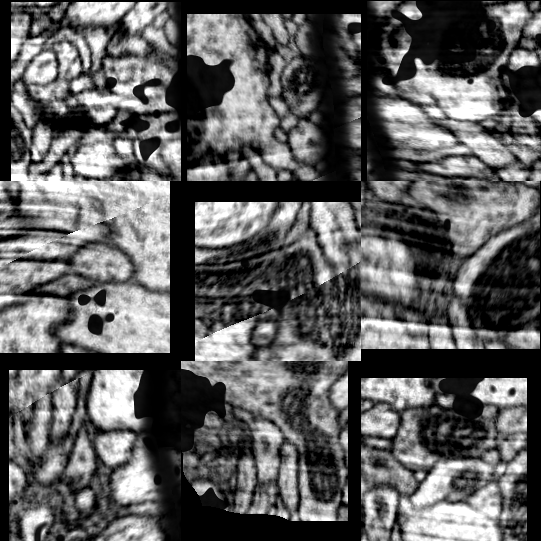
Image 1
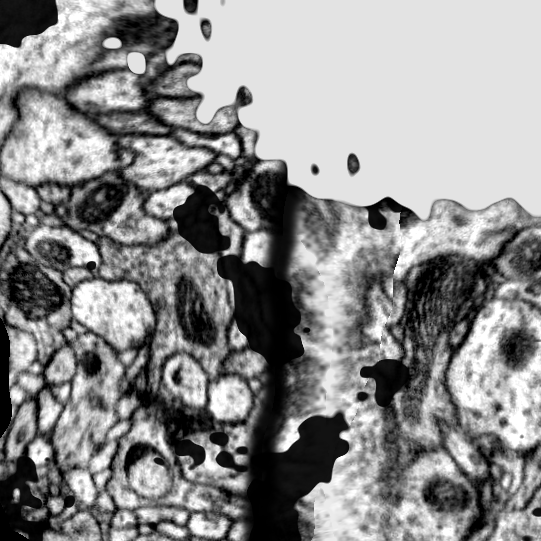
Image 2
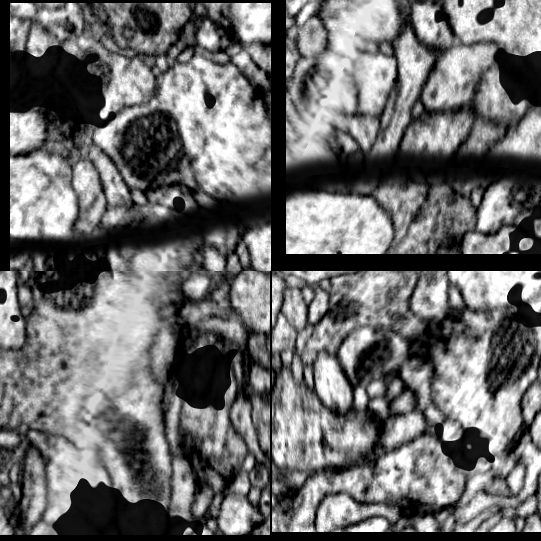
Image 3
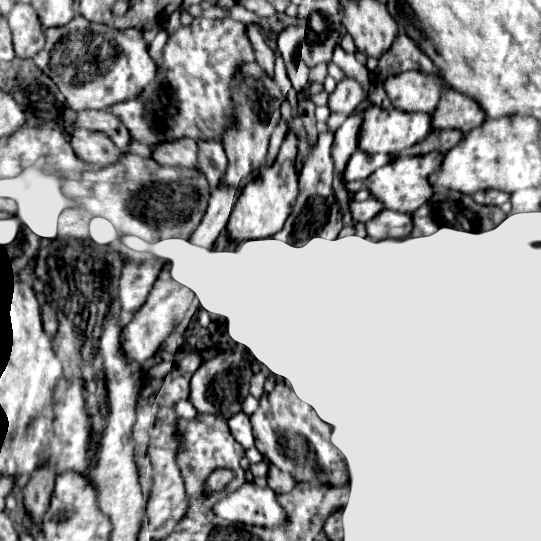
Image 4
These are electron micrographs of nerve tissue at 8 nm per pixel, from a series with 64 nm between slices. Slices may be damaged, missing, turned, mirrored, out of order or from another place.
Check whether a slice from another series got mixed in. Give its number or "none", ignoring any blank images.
none

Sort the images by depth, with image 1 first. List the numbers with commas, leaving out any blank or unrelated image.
1, 3, 4, 2

